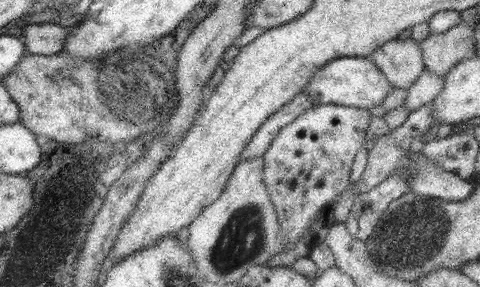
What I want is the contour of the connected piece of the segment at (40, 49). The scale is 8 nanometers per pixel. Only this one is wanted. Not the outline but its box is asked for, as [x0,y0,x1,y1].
[22,24,69,56]

